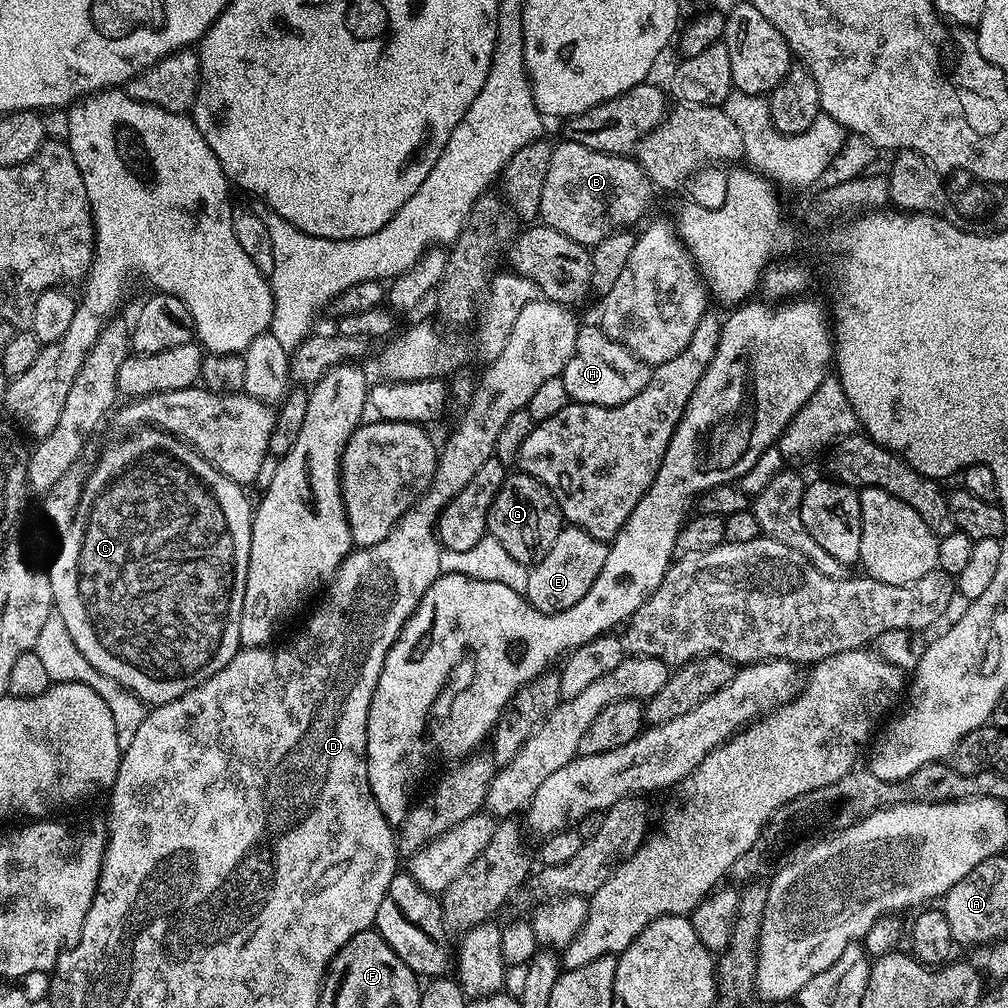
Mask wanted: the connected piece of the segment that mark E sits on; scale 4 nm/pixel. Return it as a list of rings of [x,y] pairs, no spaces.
[[[561,527],[558,538],[554,538],[554,546],[550,546],[543,558],[528,568],[529,585],[524,595],[541,614],[570,610],[570,606],[590,590],[594,578],[598,578],[607,553],[608,544],[593,538],[585,528]]]

